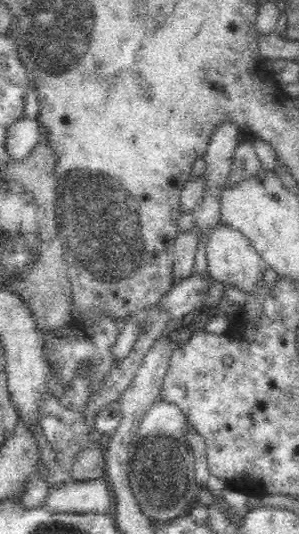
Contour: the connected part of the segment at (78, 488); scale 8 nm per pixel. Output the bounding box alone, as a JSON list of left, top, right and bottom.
[41,479,111,513]

